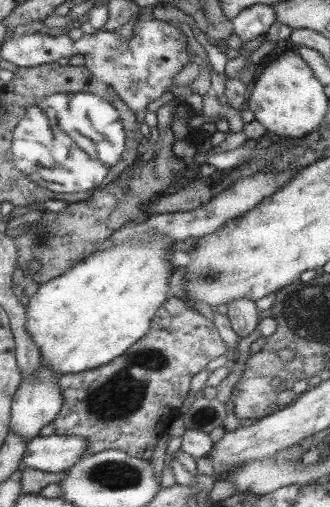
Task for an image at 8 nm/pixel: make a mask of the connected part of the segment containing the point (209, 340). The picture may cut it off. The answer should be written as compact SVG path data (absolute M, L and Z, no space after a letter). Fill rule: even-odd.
M167 296L163 305L155 311L147 333L128 346L117 359L91 370L64 374L57 378L63 403L51 422L55 435L85 438L88 446L82 453L84 456L116 449L132 458L150 461L157 441L167 432L171 420L179 417L178 411L187 397L193 375L203 370L209 360L225 354L225 344L213 323L180 298Z

